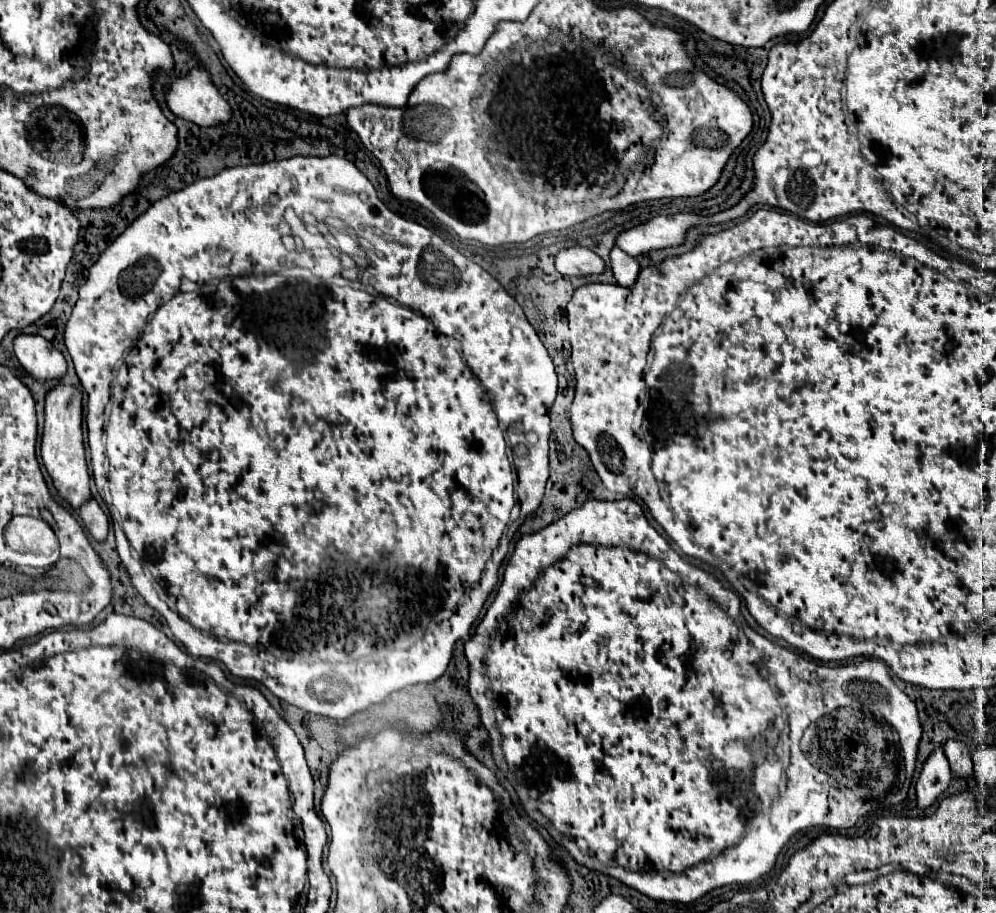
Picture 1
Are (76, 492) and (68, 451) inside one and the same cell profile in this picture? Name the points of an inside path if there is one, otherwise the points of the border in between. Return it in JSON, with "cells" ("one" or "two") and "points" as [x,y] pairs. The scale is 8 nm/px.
{"cells":"one","points":[[80,471]]}

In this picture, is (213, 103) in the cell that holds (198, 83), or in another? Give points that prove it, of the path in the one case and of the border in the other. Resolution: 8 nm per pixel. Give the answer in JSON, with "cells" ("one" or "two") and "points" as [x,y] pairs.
{"cells":"one","points":[[215,100]]}

